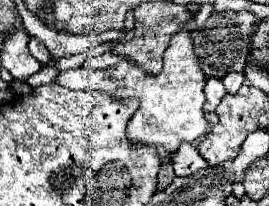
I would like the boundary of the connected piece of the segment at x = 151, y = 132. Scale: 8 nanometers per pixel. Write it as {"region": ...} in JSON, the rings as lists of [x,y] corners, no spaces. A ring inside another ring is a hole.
{"region":[[[180,31],[172,37],[166,53],[164,53],[164,67],[158,75],[148,75],[136,69],[128,61],[120,61],[108,69],[72,69],[64,71],[56,77],[56,83],[70,87],[70,89],[94,89],[110,95],[112,99],[138,99],[140,107],[128,123],[128,139],[132,147],[164,147],[168,153],[176,153],[182,141],[194,143],[210,131],[210,123],[204,117],[204,83],[206,75],[198,65],[198,59],[192,49],[192,39],[188,31]]]}

